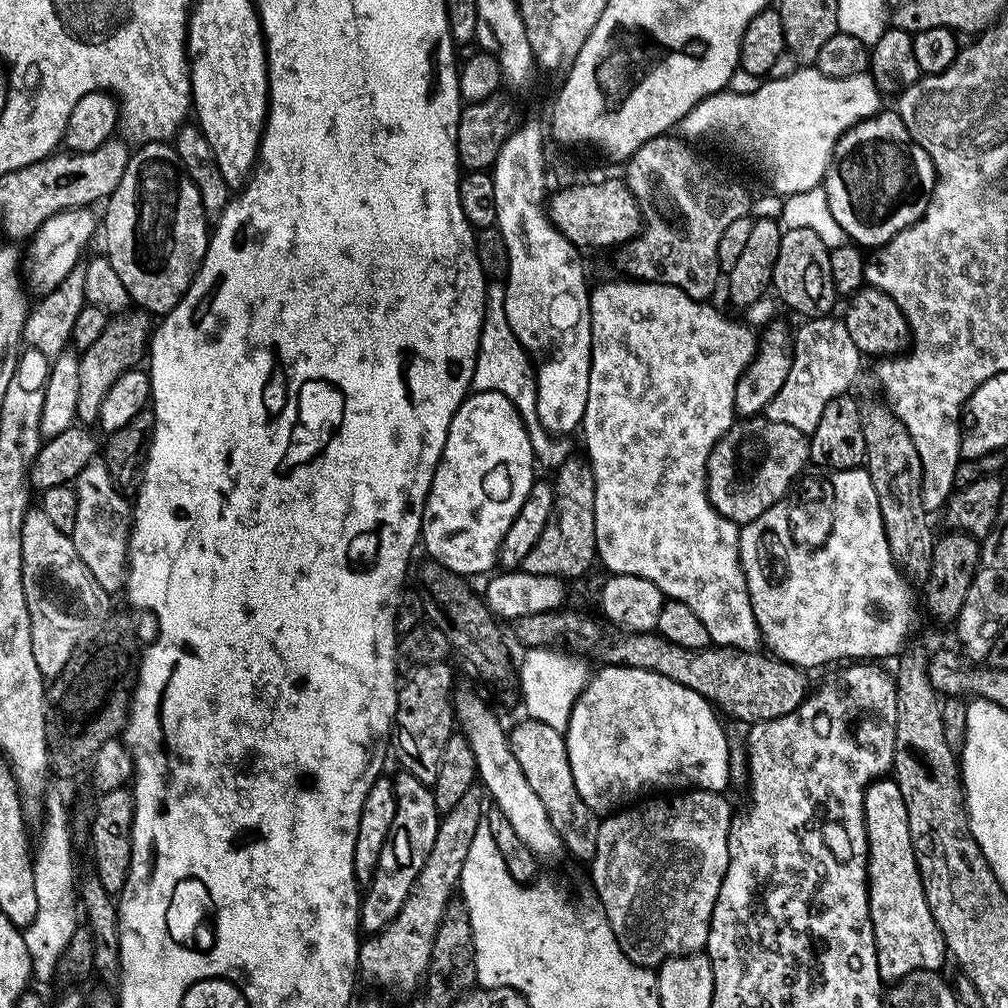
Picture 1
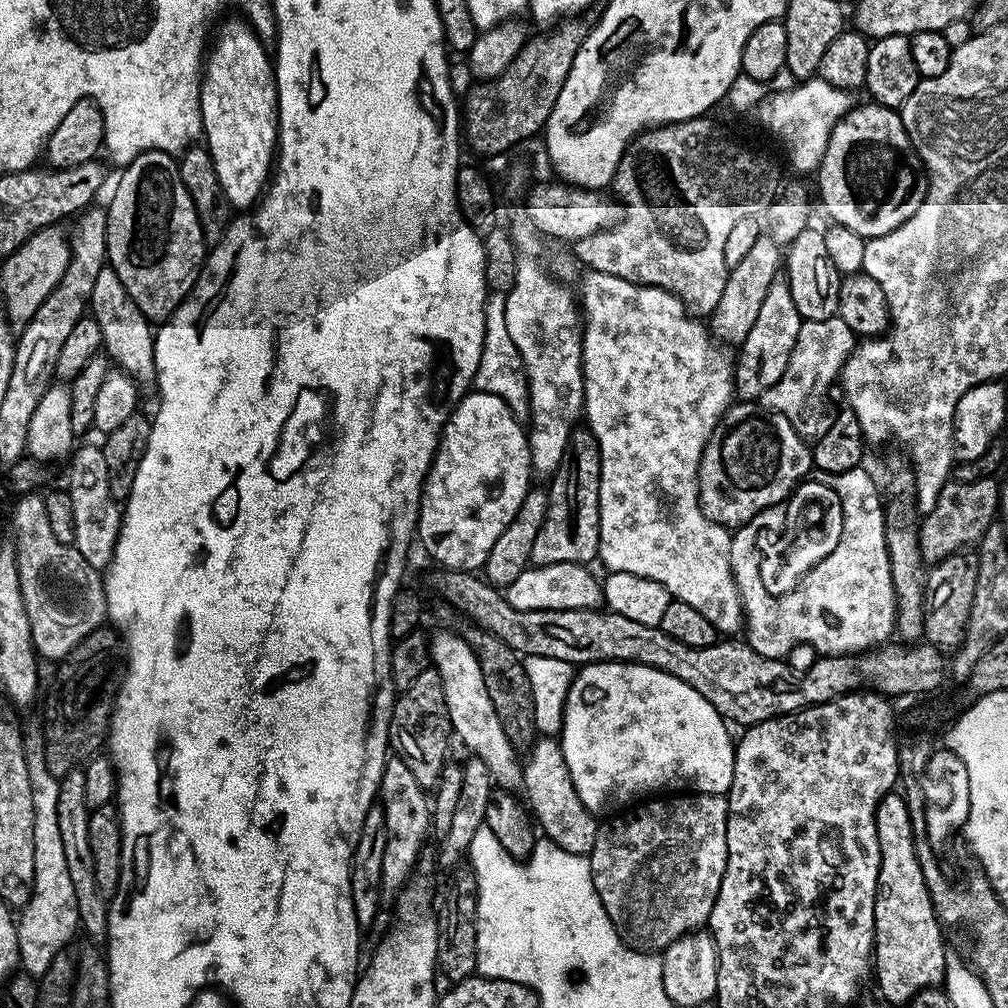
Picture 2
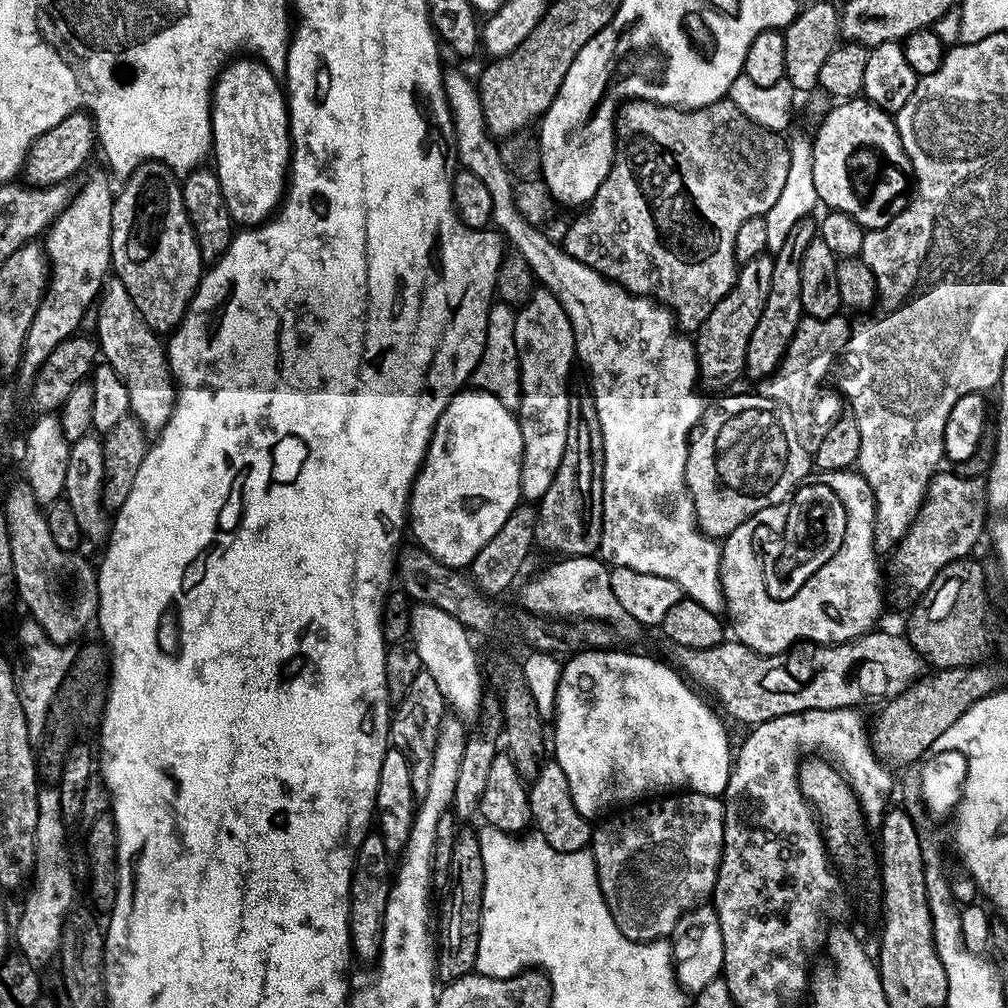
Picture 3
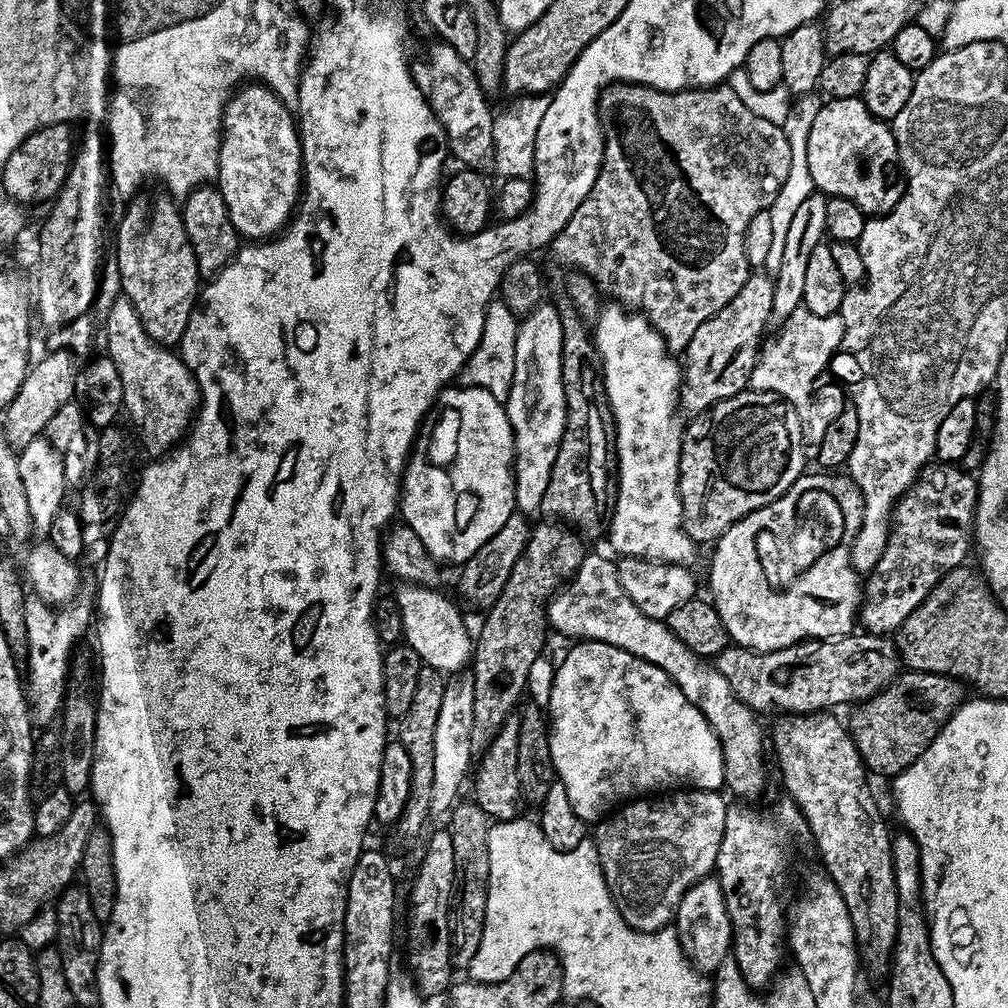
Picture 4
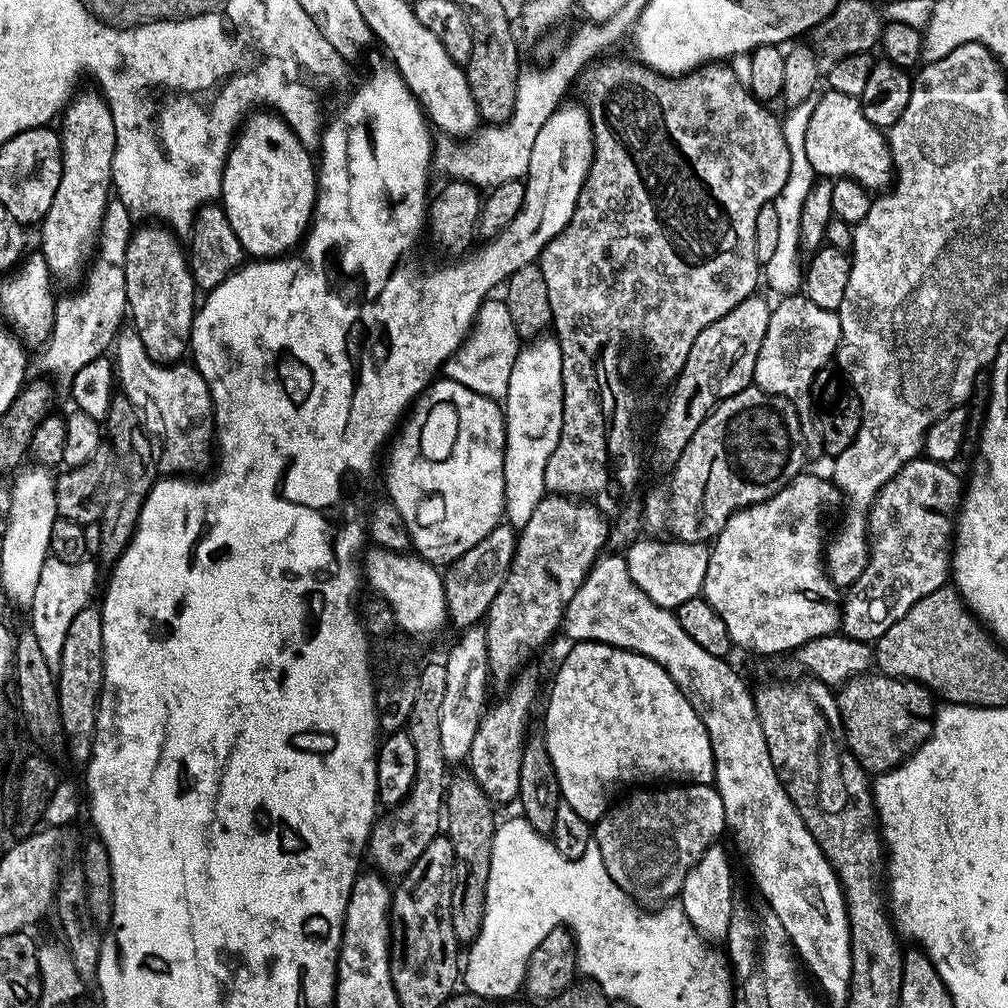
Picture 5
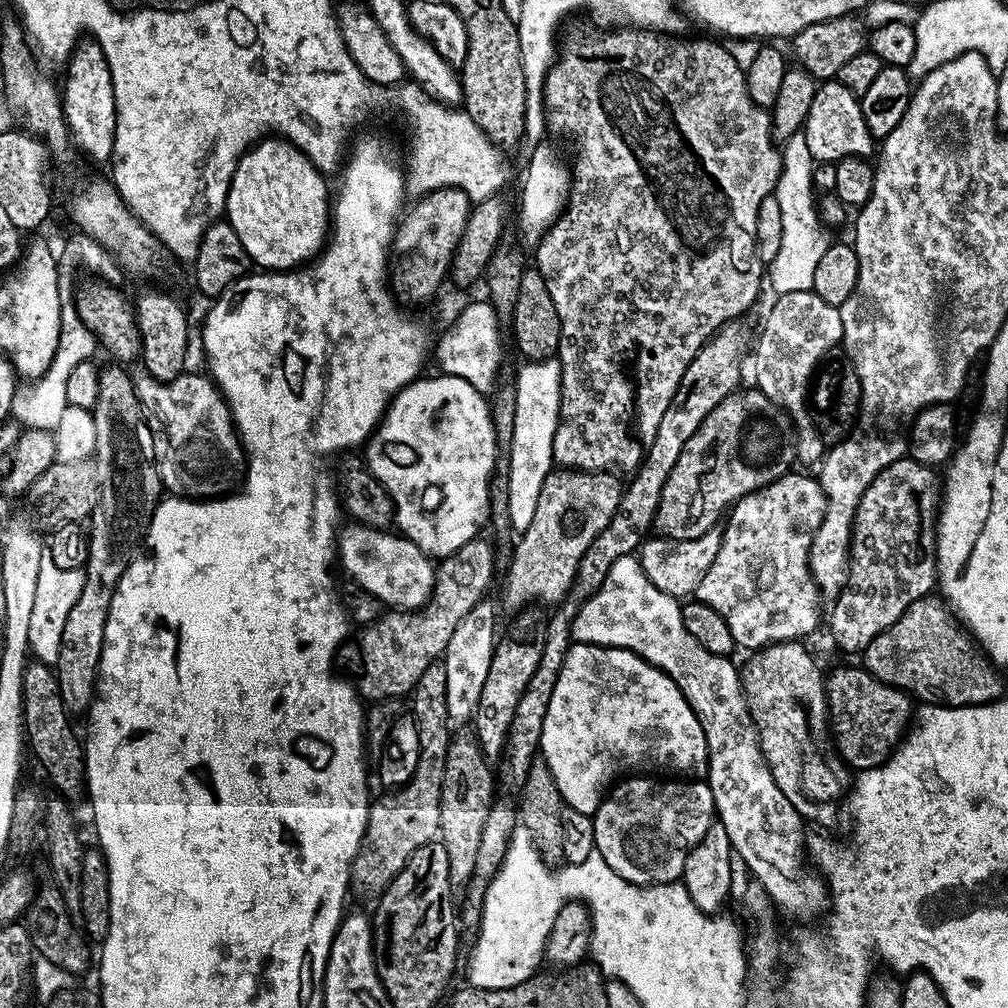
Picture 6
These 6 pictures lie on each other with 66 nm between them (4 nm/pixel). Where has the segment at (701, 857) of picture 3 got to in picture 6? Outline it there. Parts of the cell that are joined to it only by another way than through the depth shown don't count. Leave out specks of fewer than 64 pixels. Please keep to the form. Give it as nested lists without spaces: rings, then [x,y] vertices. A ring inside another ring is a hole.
[[[632,774],[627,778],[621,779],[619,783],[611,789],[610,794],[605,795],[604,801],[601,802],[595,816],[592,817],[594,838],[596,839],[596,851],[602,854],[602,858],[606,858],[606,866],[610,866],[610,870],[614,870],[614,874],[626,878],[626,882],[630,882],[631,884],[674,884],[683,877],[684,863],[690,854],[690,850],[696,848],[698,842],[702,842],[706,830],[710,830],[710,826],[716,819],[714,794],[706,782],[681,782],[676,778],[653,778],[648,774]]]

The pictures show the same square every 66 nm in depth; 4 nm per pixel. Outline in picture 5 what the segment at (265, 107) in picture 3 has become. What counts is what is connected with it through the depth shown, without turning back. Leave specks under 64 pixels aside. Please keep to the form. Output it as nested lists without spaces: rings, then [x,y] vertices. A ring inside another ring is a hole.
[[[253,111],[241,124],[224,163],[220,200],[249,257],[279,258],[303,241],[316,208],[317,167],[310,149],[275,112]]]

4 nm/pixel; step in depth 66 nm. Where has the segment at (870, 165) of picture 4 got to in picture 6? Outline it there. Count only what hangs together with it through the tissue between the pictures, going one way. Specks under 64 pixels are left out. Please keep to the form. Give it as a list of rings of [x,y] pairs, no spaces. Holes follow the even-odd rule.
[[[833,78],[823,81],[817,87],[814,102],[810,102],[810,114],[802,129],[802,144],[807,155],[809,152],[814,158],[813,161],[816,162],[837,162],[847,158],[847,156],[871,157],[874,138],[862,118],[859,99],[846,86],[842,86],[839,79]]]

